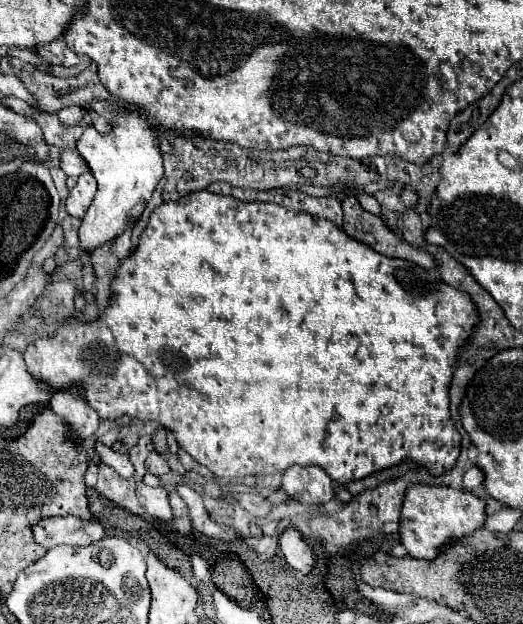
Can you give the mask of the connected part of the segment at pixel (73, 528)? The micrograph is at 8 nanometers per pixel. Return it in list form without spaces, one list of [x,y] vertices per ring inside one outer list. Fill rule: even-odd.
[[[48,517],[34,525],[34,539],[44,549],[56,545],[90,545],[104,537],[100,521],[84,521],[78,517]]]

